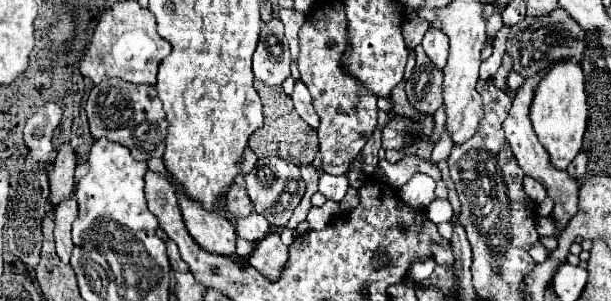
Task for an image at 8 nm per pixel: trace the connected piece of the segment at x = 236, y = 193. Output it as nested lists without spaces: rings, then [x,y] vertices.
[[[233,184],[229,194],[227,194],[227,210],[235,216],[235,218],[245,218],[253,212],[253,204],[249,202],[249,196],[245,192],[243,186]]]

